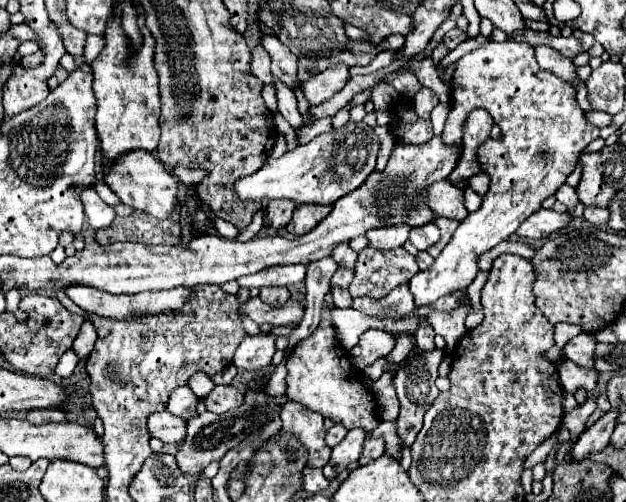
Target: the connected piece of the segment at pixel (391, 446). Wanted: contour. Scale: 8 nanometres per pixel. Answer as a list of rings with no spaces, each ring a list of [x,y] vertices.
[[[380,422],[372,432],[366,434],[366,438],[382,438],[386,444],[386,454],[390,454],[390,456],[394,456],[394,452],[398,452],[398,436],[396,436],[394,422]]]

